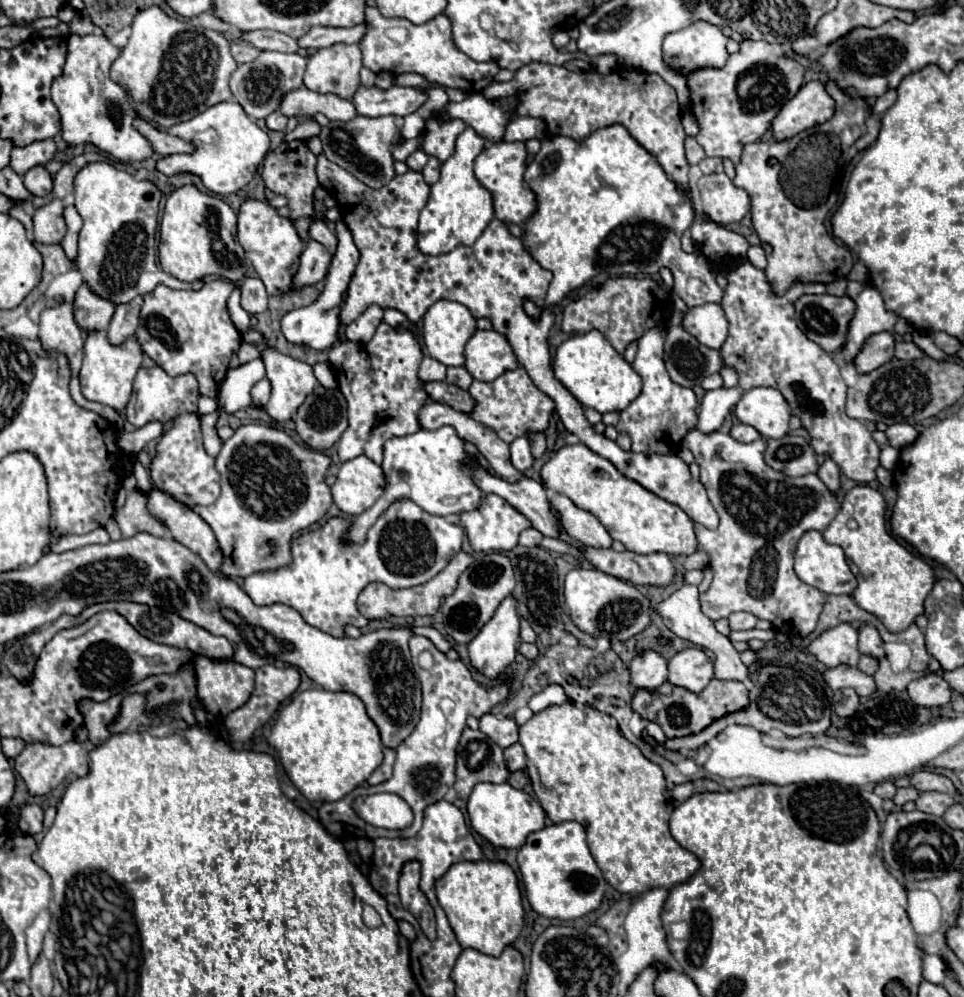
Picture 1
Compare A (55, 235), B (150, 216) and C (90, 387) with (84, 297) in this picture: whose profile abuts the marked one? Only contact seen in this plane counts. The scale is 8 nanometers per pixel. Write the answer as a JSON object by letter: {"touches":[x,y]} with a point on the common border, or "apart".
{"A":"apart","B":{"touches":[97,294]},"C":{"touches":[95,331]}}

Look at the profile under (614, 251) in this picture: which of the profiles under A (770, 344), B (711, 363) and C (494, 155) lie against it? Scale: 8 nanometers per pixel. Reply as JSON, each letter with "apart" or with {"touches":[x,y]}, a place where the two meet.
{"A":{"touches":[708,260]},"B":{"touches":[681,299]},"C":{"touches":[532,192]}}

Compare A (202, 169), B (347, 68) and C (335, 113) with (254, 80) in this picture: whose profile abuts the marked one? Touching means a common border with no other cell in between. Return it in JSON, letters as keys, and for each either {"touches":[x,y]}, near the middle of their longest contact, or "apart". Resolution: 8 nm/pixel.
{"A":{"touches":[243,110]},"B":{"touches":[303,72]},"C":{"touches":[285,95]}}

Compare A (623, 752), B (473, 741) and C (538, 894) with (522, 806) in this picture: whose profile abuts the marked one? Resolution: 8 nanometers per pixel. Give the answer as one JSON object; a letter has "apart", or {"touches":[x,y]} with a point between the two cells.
{"A":{"touches":[539,803]},"B":{"touches":[485,781]},"C":{"touches":[528,835]}}

